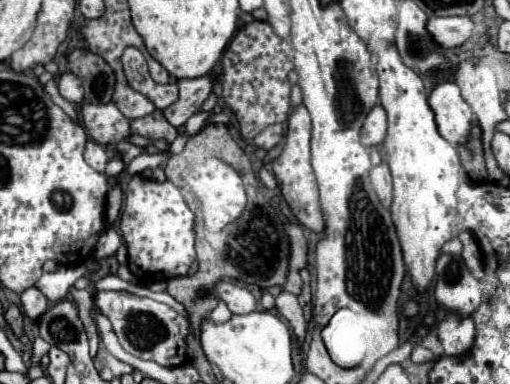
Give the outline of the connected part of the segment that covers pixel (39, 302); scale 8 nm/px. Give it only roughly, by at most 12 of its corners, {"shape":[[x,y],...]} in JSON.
{"shape":[[29,287],[21,293],[25,315],[35,323],[47,307],[47,297]]}

